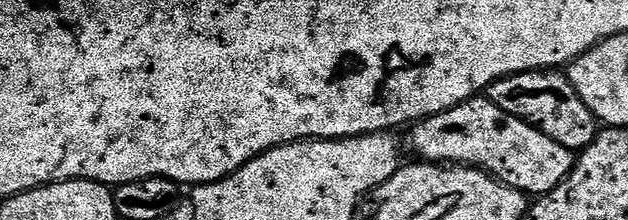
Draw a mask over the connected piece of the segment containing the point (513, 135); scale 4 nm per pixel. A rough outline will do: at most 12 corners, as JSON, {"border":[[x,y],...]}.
{"border":[[486,98],[420,120],[420,161],[479,168],[531,198],[576,153]]}

